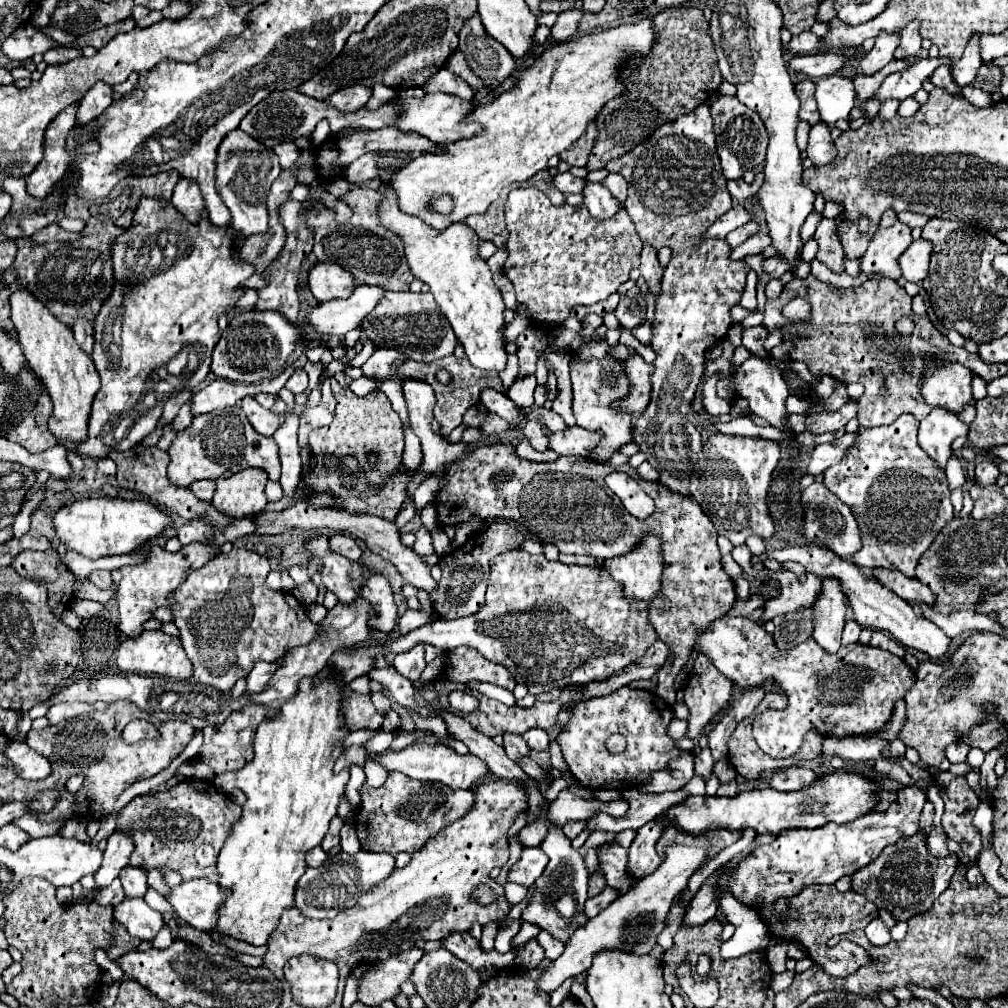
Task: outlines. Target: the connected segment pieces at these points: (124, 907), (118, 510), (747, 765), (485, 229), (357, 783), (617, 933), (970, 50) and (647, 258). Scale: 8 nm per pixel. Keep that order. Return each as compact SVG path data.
M125 898L121 904L117 904L115 920L123 924L131 936L141 940L153 940L165 926L163 916L153 910L143 898Z
M103 496L77 500L71 506L61 508L53 516L53 524L59 540L65 542L67 548L97 560L101 556L135 552L151 538L157 538L171 524L171 518L147 500L121 500Z
M751 716L735 728L729 738L729 760L735 766L737 774L745 780L759 778L763 772L773 772L781 768L781 760L773 760L765 752L759 750L757 742L751 736Z
M507 186L507 190L503 190L499 194L499 198L483 212L477 216L471 216L465 220L467 226L471 226L471 230L481 238L481 240L491 240L493 236L501 234L505 228L505 218L503 218L503 204L507 200L507 194L511 192L511 186Z
M353 766L353 770L349 770L349 782L347 782L347 788L345 788L345 794L347 794L347 798L351 800L351 804L353 806L357 806L359 804L359 788L363 786L365 783L365 773L361 768L357 768L357 766Z
M671 846L667 848L667 860L649 876L641 878L627 894L611 902L599 916L591 918L587 924L579 926L569 940L565 942L565 950L557 960L551 960L551 964L543 970L543 974L537 978L537 990L549 994L557 990L567 978L577 976L585 972L591 966L593 956L599 950L625 950L631 954L649 954L655 946L655 938L665 928L663 918L669 912L671 902L675 896L683 892L683 886L687 886L691 874L699 864L705 862L707 850L697 846Z
M973 34L971 42L967 44L965 52L963 52L963 58L959 62L955 62L951 66L951 76L953 76L953 82L959 84L961 88L971 84L975 74L977 74L977 68L981 66L981 56L979 56L979 34Z
M643 244L643 252L639 254L639 270L641 270L641 276L645 278L649 290L655 294L655 298L659 296L659 282L661 282L661 276L663 276L663 268L659 266L659 260L657 260L657 250L649 244Z

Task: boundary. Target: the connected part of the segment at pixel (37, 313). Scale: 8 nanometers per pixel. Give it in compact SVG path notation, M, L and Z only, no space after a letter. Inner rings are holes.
M17 290L11 294L11 318L17 328L17 338L29 360L31 370L43 382L51 396L53 412L47 420L49 432L69 444L79 444L87 438L87 424L91 416L91 402L99 392L99 374L93 366L91 356L87 356L73 338L73 332L63 326L31 292Z

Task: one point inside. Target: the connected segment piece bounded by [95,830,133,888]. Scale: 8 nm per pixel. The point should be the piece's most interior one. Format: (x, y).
(119, 846)

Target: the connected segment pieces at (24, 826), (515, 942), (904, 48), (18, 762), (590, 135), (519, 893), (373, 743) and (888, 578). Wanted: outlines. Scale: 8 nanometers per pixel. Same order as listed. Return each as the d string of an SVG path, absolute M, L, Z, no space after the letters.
M23 816L23 818L19 818L15 824L17 824L21 830L25 830L31 838L57 836L59 830L63 828L61 822L49 822L49 824L45 824L45 822L37 822L37 818L33 818L33 816Z
M523 922L523 924L521 924L521 930L517 932L517 936L511 940L511 948L513 948L513 950L523 948L529 940L537 938L537 934L539 934L539 932L541 932L541 928L539 928L539 926L529 924L529 922Z
M911 22L911 24L907 24L907 26L901 30L901 42L899 42L897 50L893 52L893 58L895 58L895 60L899 60L899 58L909 58L909 56L919 54L919 50L921 50L919 24L917 24L917 22Z
M9 742L5 754L15 764L15 772L25 780L45 780L51 774L51 762L25 742Z
M595 124L587 126L583 138L575 140L575 146L567 148L559 158L569 162L571 166L585 166L587 164L587 158L589 158L589 152L593 148L593 142L595 142L595 136L597 136L597 128Z
M506 882L504 892L507 901L510 905L515 905L521 902L527 895L527 889L513 882Z
M381 731L376 736L368 740L364 747L367 751L381 753L389 748L391 741L395 738L392 732Z
M873 570L873 574L883 586L889 586L903 600L935 606L935 594L919 580L915 580L915 578L911 580L911 578L899 574L899 572L893 572L893 570Z

